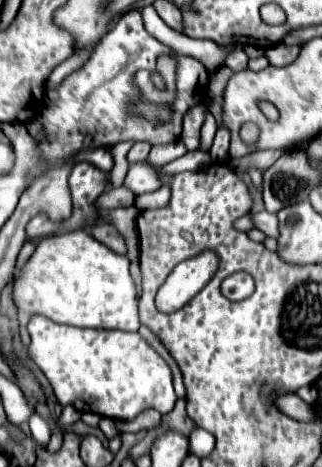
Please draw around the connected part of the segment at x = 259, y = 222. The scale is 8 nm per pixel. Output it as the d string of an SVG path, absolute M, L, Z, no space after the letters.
M261 211L261 213L249 213L255 229L263 231L269 237L277 237L277 217L269 211Z

